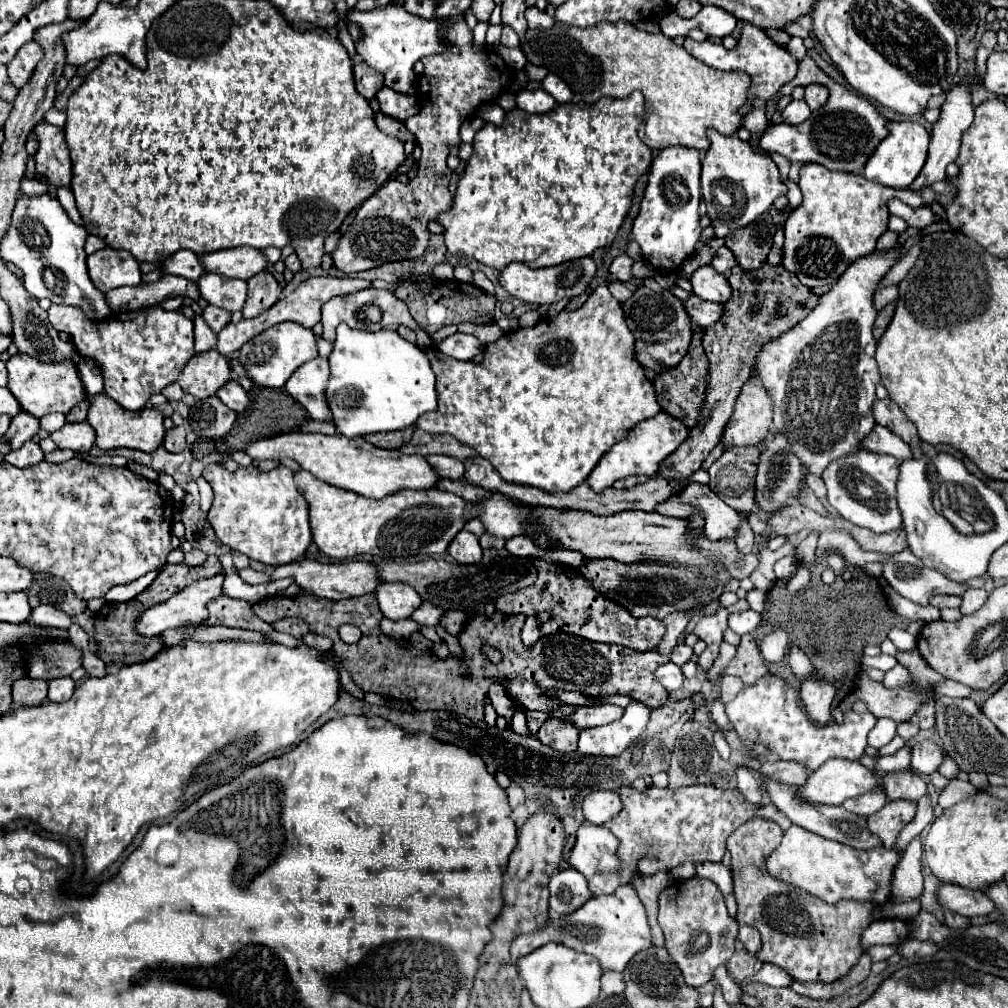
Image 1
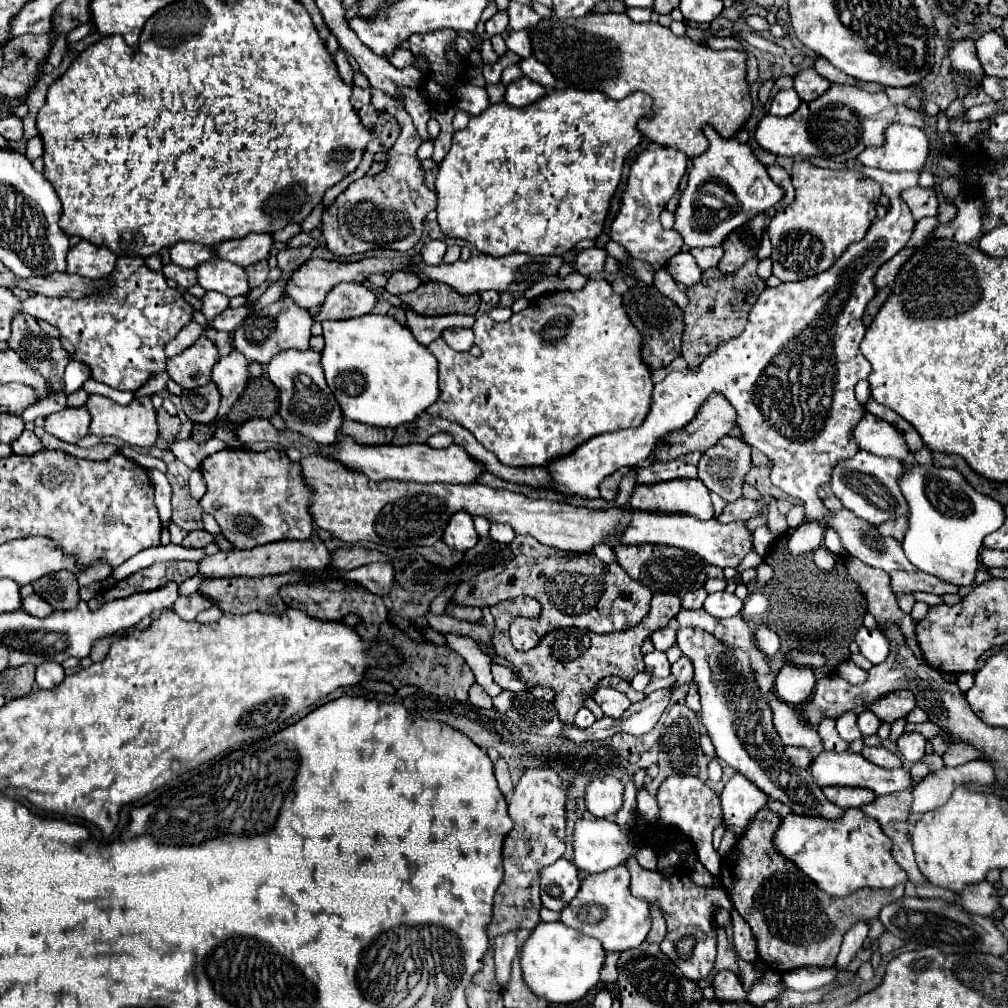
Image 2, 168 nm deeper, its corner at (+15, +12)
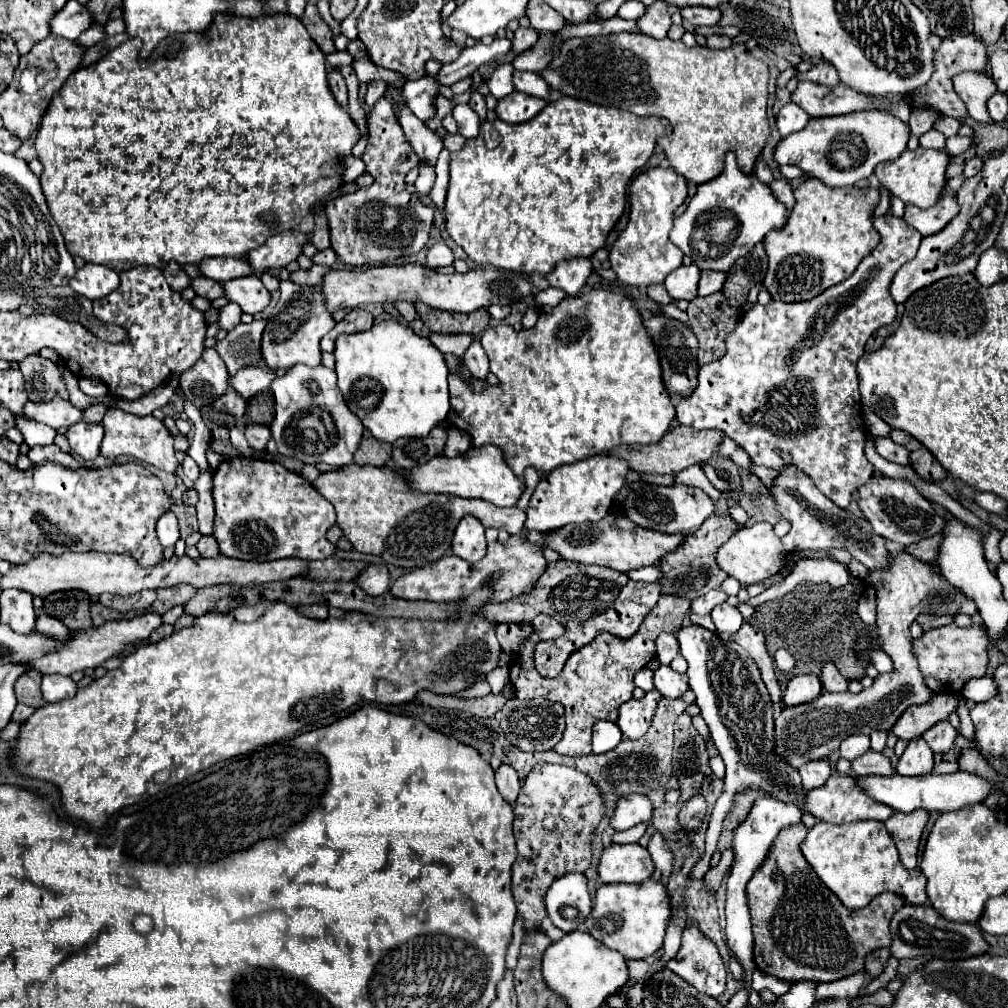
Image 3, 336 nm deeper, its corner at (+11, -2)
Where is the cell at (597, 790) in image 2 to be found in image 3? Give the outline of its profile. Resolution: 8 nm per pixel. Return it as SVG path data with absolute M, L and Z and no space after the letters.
M625 795L625 799L619 799L615 815L611 819L611 825L615 831L631 829L639 823L649 823L653 819L653 803L647 795Z

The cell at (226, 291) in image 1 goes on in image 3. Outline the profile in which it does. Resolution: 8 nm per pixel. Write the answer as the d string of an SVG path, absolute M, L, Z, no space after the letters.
M255 275L233 279L229 283L223 283L223 287L225 287L227 299L239 303L243 313L255 315L263 311L271 301L271 293L263 287L261 279Z

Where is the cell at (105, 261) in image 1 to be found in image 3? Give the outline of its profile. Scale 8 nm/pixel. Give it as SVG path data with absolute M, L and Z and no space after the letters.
M87 263L85 267L77 269L75 277L69 281L69 287L75 293L95 301L95 299L103 299L105 295L113 293L119 287L119 275L105 265Z

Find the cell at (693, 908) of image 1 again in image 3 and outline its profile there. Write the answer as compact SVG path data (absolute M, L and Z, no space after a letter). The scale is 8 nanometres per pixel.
M695 923L683 931L681 949L667 967L709 997L719 997L725 991L725 965L719 951Z

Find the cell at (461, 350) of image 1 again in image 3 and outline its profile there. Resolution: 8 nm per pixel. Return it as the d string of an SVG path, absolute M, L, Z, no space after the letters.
M475 339L471 343L471 347L467 349L465 365L469 367L469 371L473 373L475 379L485 379L487 377L487 373L489 373L489 359L487 359L487 353L483 351L479 339Z

